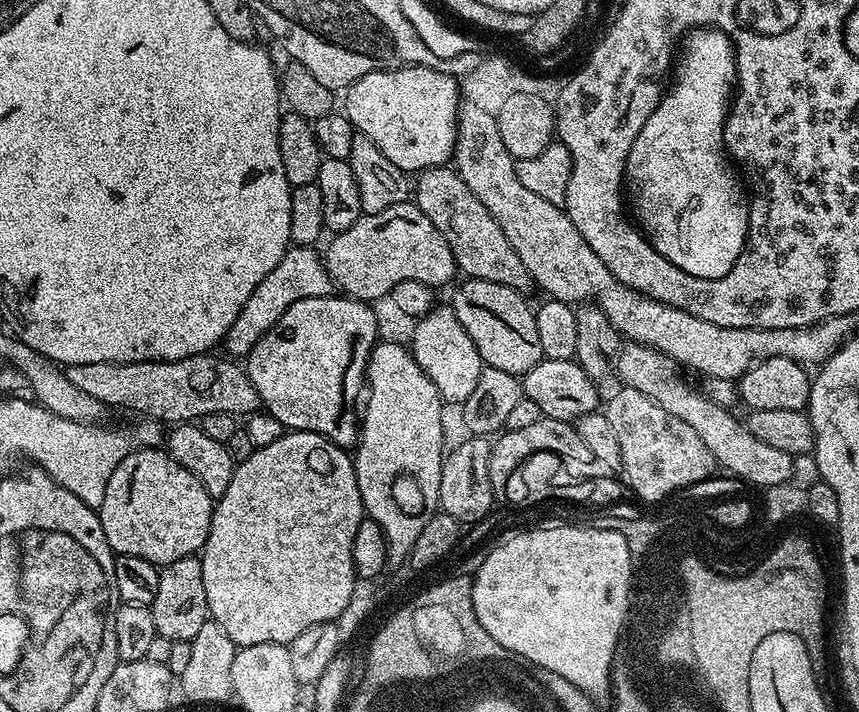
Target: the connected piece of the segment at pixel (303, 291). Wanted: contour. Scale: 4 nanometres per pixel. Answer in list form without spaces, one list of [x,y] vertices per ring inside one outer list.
[[[312,246],[289,247],[282,262],[278,262],[278,266],[274,266],[274,270],[270,270],[270,274],[266,274],[266,278],[262,278],[258,286],[254,286],[254,294],[246,298],[246,306],[238,310],[238,318],[234,318],[230,330],[226,330],[224,335],[222,348],[225,348],[223,351],[229,357],[247,357],[258,338],[262,338],[262,334],[266,334],[266,330],[270,330],[270,326],[274,326],[274,322],[278,322],[278,318],[282,318],[282,314],[286,314],[286,310],[290,310],[294,302],[302,302],[302,298],[333,295],[334,285],[324,265],[324,257],[316,250]]]

